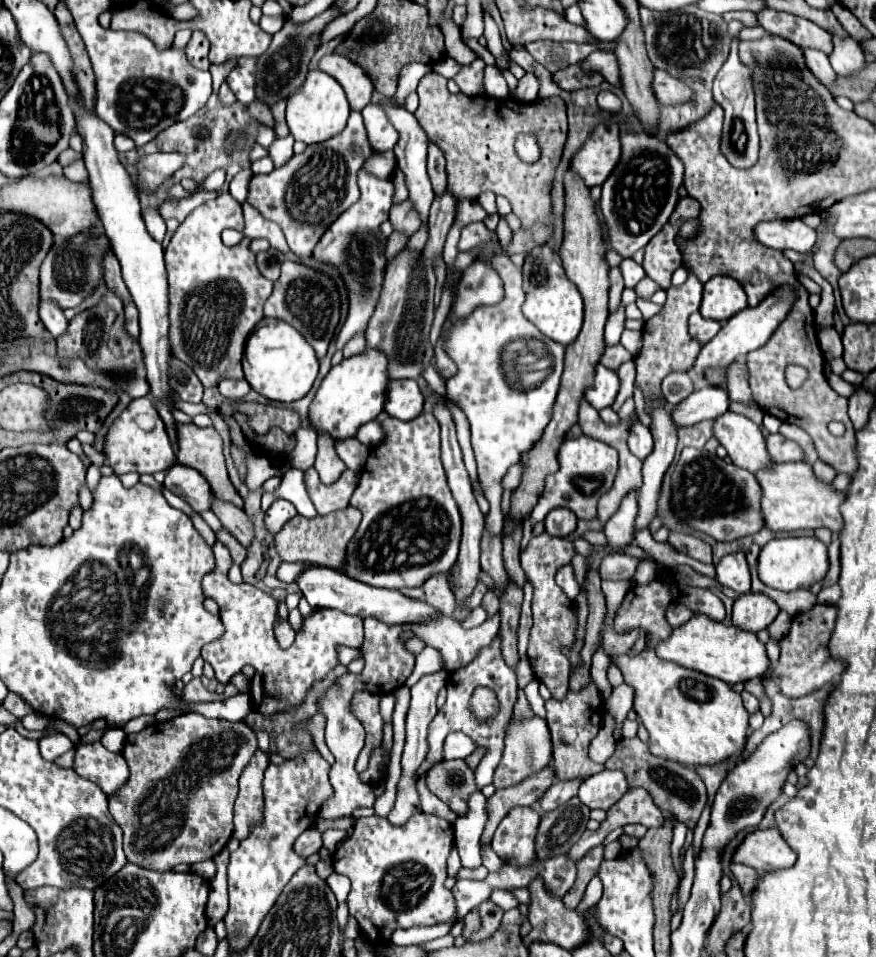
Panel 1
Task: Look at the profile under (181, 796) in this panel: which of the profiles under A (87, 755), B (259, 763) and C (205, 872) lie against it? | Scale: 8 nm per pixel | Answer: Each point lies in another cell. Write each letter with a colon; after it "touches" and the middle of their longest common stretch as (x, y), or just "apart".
A: touches (128, 778)
B: touches (238, 792)
C: touches (201, 861)

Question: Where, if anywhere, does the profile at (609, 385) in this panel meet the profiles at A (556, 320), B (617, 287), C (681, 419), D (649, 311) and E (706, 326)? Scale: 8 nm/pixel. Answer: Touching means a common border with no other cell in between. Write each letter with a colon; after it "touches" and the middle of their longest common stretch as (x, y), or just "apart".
A: apart
B: apart
C: apart
D: apart
E: apart

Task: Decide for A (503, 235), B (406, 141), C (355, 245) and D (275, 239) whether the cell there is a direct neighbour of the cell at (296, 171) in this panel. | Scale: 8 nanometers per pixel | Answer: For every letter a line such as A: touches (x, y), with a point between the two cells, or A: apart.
A: apart
B: apart
C: touches (343, 211)
D: touches (274, 223)

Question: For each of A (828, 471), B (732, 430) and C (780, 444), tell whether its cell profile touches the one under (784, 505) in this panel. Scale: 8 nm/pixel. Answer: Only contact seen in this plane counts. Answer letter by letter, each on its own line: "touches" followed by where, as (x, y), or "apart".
A: touches (818, 477)
B: touches (765, 469)
C: touches (789, 462)

